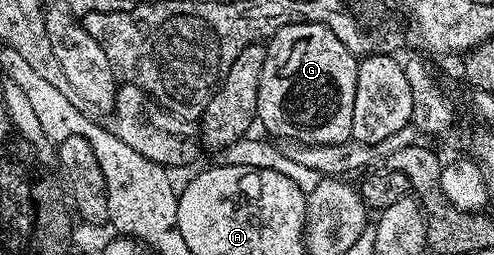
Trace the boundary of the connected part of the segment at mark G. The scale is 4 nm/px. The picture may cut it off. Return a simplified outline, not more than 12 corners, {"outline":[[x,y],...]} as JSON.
{"outline":[[330,27],[267,40],[257,119],[278,140],[353,138],[359,62]]}

